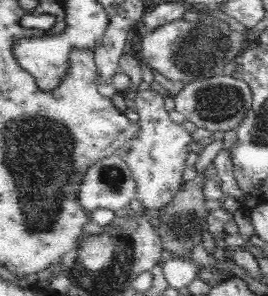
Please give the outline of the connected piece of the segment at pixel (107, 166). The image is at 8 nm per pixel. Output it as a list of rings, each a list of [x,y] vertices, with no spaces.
[[[117,154],[93,164],[78,189],[78,200],[87,214],[98,208],[121,213],[133,199],[133,173]]]

